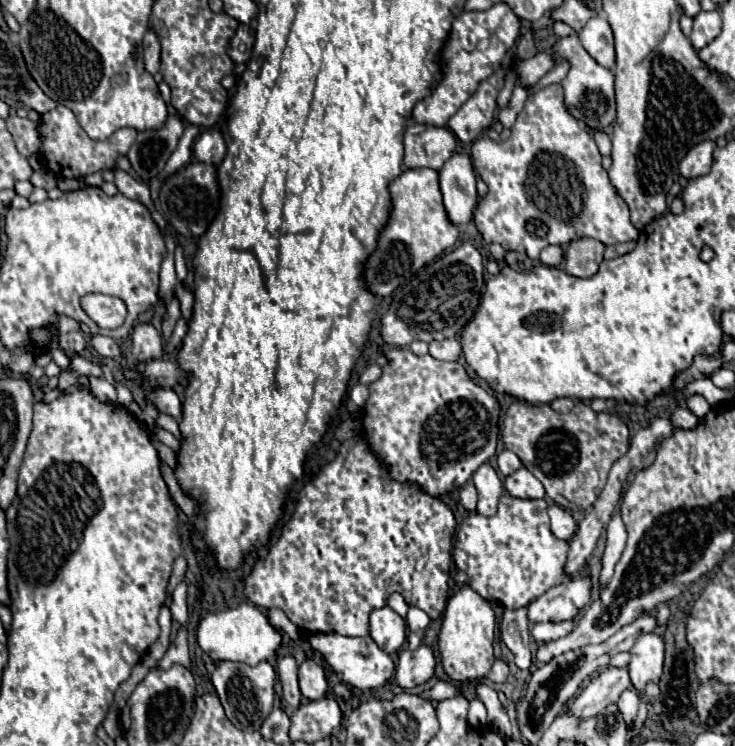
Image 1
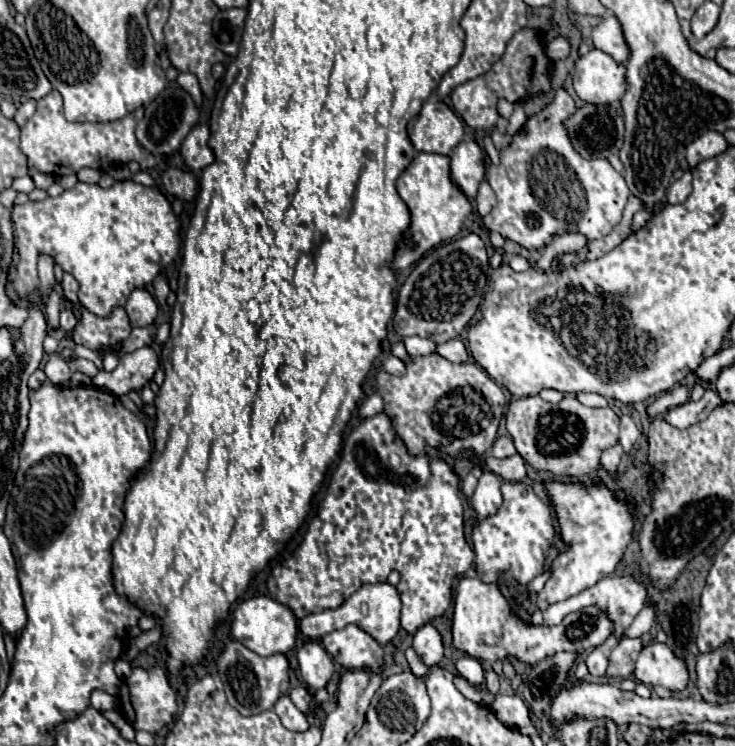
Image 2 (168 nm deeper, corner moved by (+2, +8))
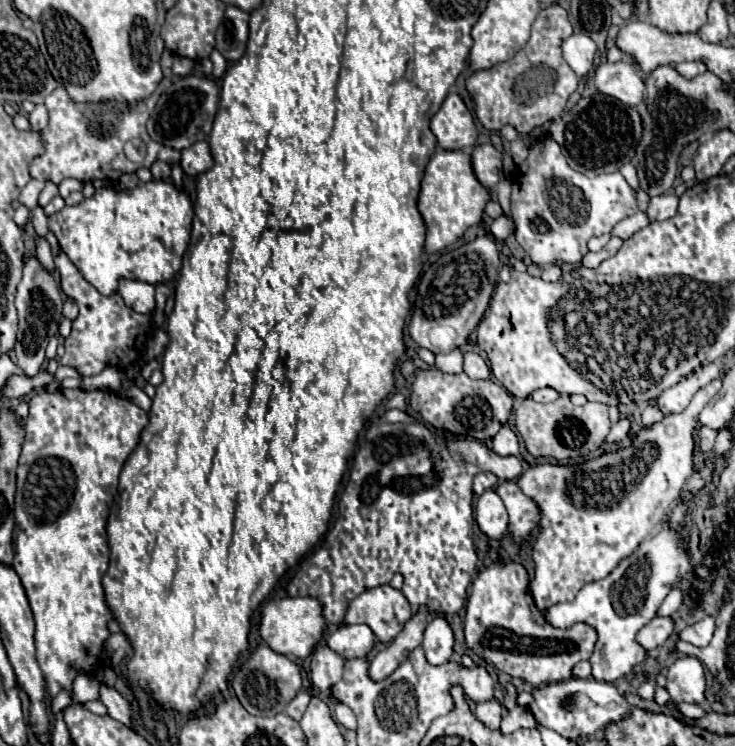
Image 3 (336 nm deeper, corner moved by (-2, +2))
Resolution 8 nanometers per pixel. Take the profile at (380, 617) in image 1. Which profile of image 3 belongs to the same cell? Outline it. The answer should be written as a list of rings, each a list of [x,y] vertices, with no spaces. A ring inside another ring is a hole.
[[[378,586],[362,592],[350,602],[344,622],[368,624],[380,642],[390,642],[412,618],[406,596],[392,586]]]

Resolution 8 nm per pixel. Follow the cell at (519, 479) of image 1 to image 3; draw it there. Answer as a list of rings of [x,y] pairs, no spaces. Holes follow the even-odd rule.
[[[386,410],[382,416],[374,418],[366,430],[364,442],[354,456],[350,470],[350,480],[344,488],[344,494],[338,502],[338,518],[332,530],[326,534],[322,544],[310,556],[300,562],[296,576],[288,586],[290,596],[314,596],[324,606],[324,618],[328,624],[342,624],[346,606],[362,594],[366,588],[376,588],[390,584],[392,576],[400,572],[404,576],[402,594],[408,598],[412,610],[418,610],[420,604],[430,606],[434,614],[456,614],[468,594],[468,584],[476,574],[476,550],[472,542],[474,523],[472,478],[482,470],[502,468],[502,480],[514,480],[522,474],[520,460],[516,456],[500,458],[492,448],[486,448],[484,442],[476,440],[450,440],[446,436],[432,434],[422,422],[402,410]],[[452,444],[462,446],[462,454],[452,450]]]

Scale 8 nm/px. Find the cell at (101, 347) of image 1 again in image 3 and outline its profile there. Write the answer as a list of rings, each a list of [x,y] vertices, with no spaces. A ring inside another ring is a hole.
[[[58,250],[58,256],[54,256],[54,264],[60,274],[60,286],[64,294],[76,298],[80,306],[80,314],[72,322],[72,332],[64,342],[66,354],[64,358],[60,358],[60,364],[76,368],[80,376],[94,376],[102,372],[106,366],[116,366],[120,370],[126,370],[126,366],[132,366],[140,358],[138,340],[146,338],[152,332],[154,312],[138,314],[122,302],[120,294],[116,292],[110,296],[100,294],[92,284],[84,280],[84,276],[78,272],[78,268],[70,262],[70,258],[62,250]],[[92,364],[96,364],[98,368],[92,368]]]

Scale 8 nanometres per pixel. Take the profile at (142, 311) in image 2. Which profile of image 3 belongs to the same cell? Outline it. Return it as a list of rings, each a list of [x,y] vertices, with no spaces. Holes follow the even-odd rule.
[[[120,278],[118,292],[124,298],[126,306],[130,306],[132,310],[138,310],[140,314],[148,314],[156,306],[156,302],[154,302],[154,286],[148,284],[148,282]]]

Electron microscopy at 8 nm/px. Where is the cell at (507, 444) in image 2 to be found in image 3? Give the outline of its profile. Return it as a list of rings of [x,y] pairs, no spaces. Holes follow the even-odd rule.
[[[502,426],[492,438],[492,450],[500,456],[518,456],[518,438],[510,426]]]

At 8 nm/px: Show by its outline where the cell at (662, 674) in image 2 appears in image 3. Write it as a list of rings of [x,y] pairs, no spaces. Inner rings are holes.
[[[694,656],[676,658],[676,662],[668,668],[668,684],[666,690],[676,702],[702,704],[706,692],[706,674],[702,662]]]

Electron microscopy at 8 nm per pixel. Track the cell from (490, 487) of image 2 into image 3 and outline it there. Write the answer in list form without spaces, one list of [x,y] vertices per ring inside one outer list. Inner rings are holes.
[[[486,490],[486,494],[478,498],[476,522],[480,530],[492,540],[500,540],[508,534],[508,512],[496,490]]]

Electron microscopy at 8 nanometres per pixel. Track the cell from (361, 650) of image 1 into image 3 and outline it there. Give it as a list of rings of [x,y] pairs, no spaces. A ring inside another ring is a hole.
[[[340,624],[326,642],[346,660],[366,658],[374,646],[374,632],[366,624]]]

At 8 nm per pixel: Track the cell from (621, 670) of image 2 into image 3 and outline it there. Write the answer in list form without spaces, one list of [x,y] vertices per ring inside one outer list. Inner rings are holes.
[[[654,616],[640,632],[638,642],[644,646],[644,650],[654,650],[656,646],[664,644],[668,636],[674,632],[674,620],[670,616]]]

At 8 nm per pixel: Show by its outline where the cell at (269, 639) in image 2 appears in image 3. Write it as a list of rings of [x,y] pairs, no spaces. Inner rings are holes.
[[[296,596],[296,598],[282,598],[282,600],[270,600],[262,608],[262,620],[260,620],[260,636],[262,640],[278,654],[294,656],[294,658],[306,658],[312,654],[316,644],[322,640],[324,630],[328,628],[324,616],[322,616],[322,604],[318,598],[312,596]]]

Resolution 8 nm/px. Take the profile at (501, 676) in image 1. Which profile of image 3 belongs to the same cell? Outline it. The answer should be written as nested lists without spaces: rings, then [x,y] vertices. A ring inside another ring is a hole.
[[[490,700],[484,704],[476,704],[474,714],[486,728],[498,730],[500,728],[500,710],[502,710],[502,706],[496,700]]]

